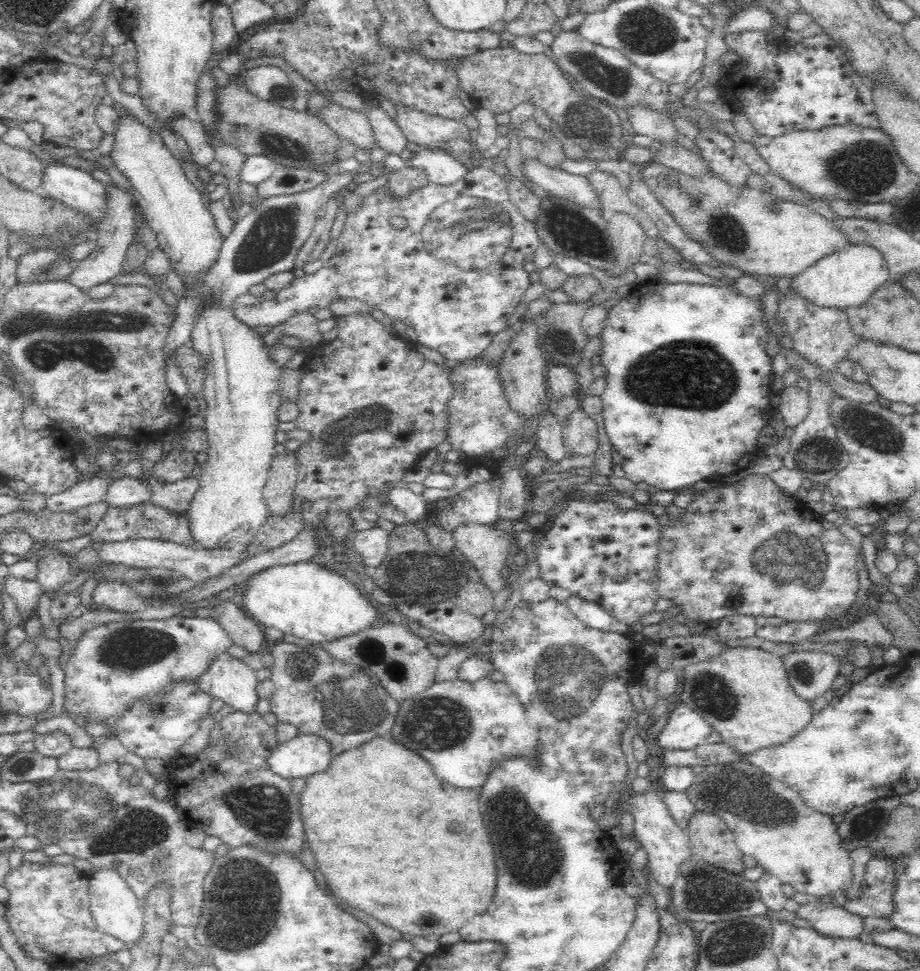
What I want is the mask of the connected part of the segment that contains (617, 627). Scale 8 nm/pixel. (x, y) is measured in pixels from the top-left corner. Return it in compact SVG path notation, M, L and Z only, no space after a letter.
M571 595L566 598L566 605L580 621L590 628L603 630L604 632L615 632L622 636L629 637L630 625L620 622L616 617L608 614L600 605L595 602L588 602L582 597Z

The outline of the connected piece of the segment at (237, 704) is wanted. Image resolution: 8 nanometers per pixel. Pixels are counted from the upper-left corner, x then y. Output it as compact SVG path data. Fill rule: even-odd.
M227 651L209 659L207 669L196 681L204 692L220 698L234 711L256 711L259 697L255 672Z

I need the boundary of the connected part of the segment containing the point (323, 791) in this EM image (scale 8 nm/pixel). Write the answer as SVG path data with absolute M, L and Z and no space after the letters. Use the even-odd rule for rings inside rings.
M376 737L365 742L358 748L333 755L330 766L324 772L317 772L305 778L306 785L299 794L299 805L301 818L308 836L308 846L312 848L318 868L326 877L326 883L334 892L334 896L342 900L344 904L364 911L369 917L374 918L387 927L398 930L400 933L407 933L412 936L425 936L438 938L446 932L459 932L462 926L472 916L484 914L486 908L492 902L492 892L496 888L496 868L494 868L494 850L488 838L488 832L484 826L480 826L480 806L478 806L478 794L454 788L440 782L428 762L424 762L418 754L412 754L406 750L404 745L394 742L391 738ZM398 814L406 814L406 826L386 826L386 824L398 824Z

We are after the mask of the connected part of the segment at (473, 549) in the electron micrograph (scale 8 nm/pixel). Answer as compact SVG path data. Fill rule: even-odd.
M468 525L456 530L452 536L456 550L470 562L470 567L476 569L481 583L490 592L502 592L508 588L502 568L514 545L510 533L496 529L496 525Z

